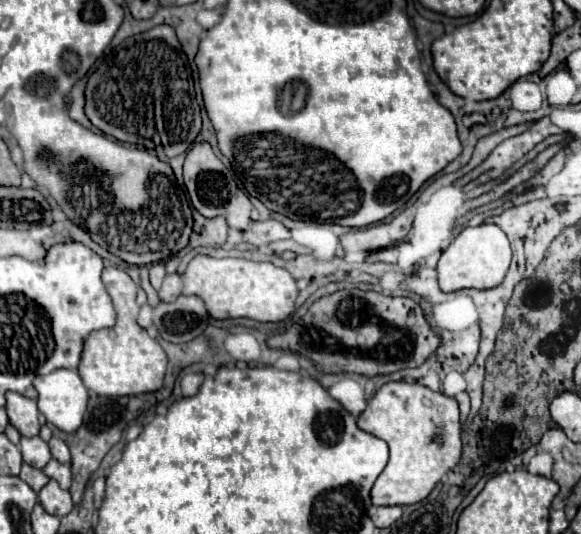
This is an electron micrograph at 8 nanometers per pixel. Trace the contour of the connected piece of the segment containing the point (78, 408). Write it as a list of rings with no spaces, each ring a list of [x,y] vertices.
[[[56,369],[48,375],[38,375],[34,387],[38,391],[38,409],[46,421],[66,433],[76,433],[88,405],[88,389],[78,371]]]

